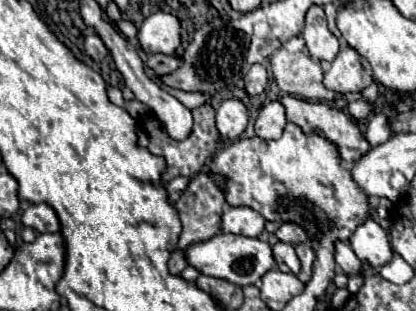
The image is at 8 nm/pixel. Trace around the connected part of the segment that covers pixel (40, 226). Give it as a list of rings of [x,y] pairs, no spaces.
[[[47,203],[29,205],[23,211],[23,225],[33,227],[37,233],[57,233],[61,229],[57,213]]]

